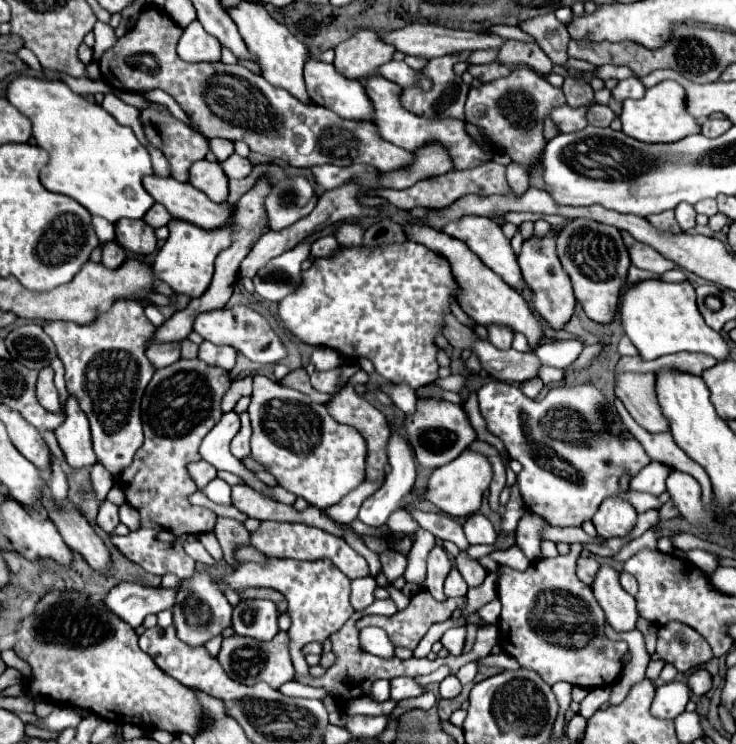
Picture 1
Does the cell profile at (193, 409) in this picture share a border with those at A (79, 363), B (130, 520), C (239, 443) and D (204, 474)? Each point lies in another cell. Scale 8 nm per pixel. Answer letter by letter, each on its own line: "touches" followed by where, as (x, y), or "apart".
A: touches (141, 423)
B: touches (138, 516)
C: apart
D: touches (190, 474)

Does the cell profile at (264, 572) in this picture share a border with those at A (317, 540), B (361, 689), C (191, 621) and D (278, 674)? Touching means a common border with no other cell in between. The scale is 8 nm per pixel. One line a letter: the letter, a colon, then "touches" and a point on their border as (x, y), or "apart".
A: touches (314, 560)
B: touches (342, 625)
C: touches (216, 585)
D: touches (288, 643)

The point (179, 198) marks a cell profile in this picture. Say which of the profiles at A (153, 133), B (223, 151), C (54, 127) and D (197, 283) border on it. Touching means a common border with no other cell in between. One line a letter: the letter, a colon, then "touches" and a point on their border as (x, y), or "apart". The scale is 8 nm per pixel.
A: touches (178, 180)
B: apart
C: touches (146, 189)
D: touches (198, 225)

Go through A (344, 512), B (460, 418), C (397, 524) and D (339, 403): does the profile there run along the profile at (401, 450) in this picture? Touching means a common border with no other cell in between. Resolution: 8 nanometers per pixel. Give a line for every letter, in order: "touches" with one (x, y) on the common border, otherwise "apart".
A: touches (366, 498)
B: touches (411, 447)
C: touches (391, 513)
D: touches (387, 443)

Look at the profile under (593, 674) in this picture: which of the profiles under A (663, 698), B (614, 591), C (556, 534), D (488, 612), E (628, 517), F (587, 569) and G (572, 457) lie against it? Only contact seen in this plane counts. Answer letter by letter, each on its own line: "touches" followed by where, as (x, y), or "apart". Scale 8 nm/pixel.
A: apart
B: touches (598, 604)
C: touches (586, 542)
D: touches (501, 608)
E: touches (628, 534)
F: touches (578, 576)
G: touches (648, 510)

